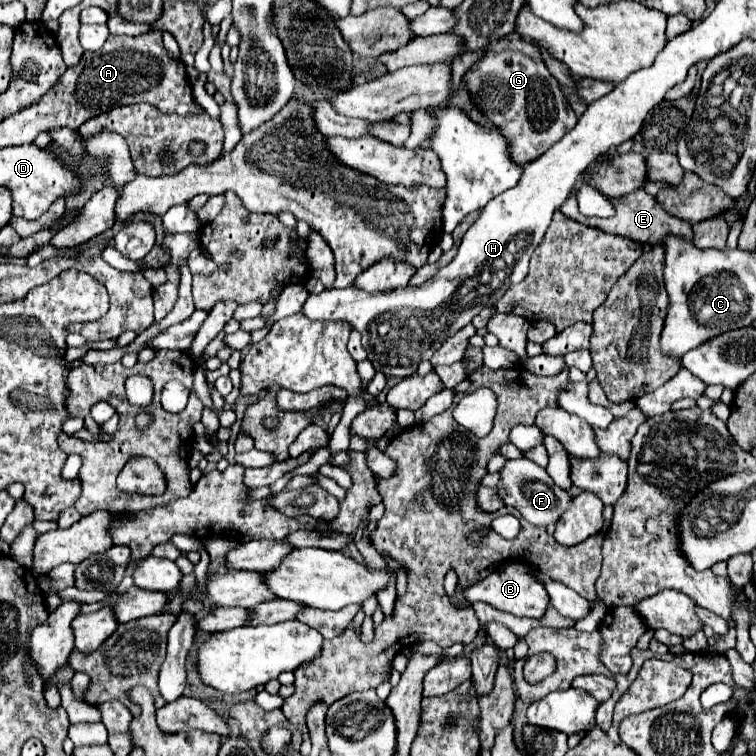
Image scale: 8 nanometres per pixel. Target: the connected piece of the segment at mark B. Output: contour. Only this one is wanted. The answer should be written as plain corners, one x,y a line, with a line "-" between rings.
504,564
504,566
496,568
484,580
462,590
462,596
468,602
486,602
502,612
510,612
514,616
528,616
528,618
542,618
544,608
548,606
548,594
544,590
544,586
540,582
536,582
532,576
528,576
520,564

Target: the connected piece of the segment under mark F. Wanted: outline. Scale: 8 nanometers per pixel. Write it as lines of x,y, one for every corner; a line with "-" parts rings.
528,458
508,460
504,464
504,468
498,470
498,474
500,474
500,482
494,486
494,490
500,496
500,500
504,502
504,506
516,508
522,514
522,518
532,522
532,524
538,524
538,526
556,524
572,502
568,492
558,488
554,484
554,480
550,480
548,472
544,468
540,468
538,464
534,464
532,460
528,460

